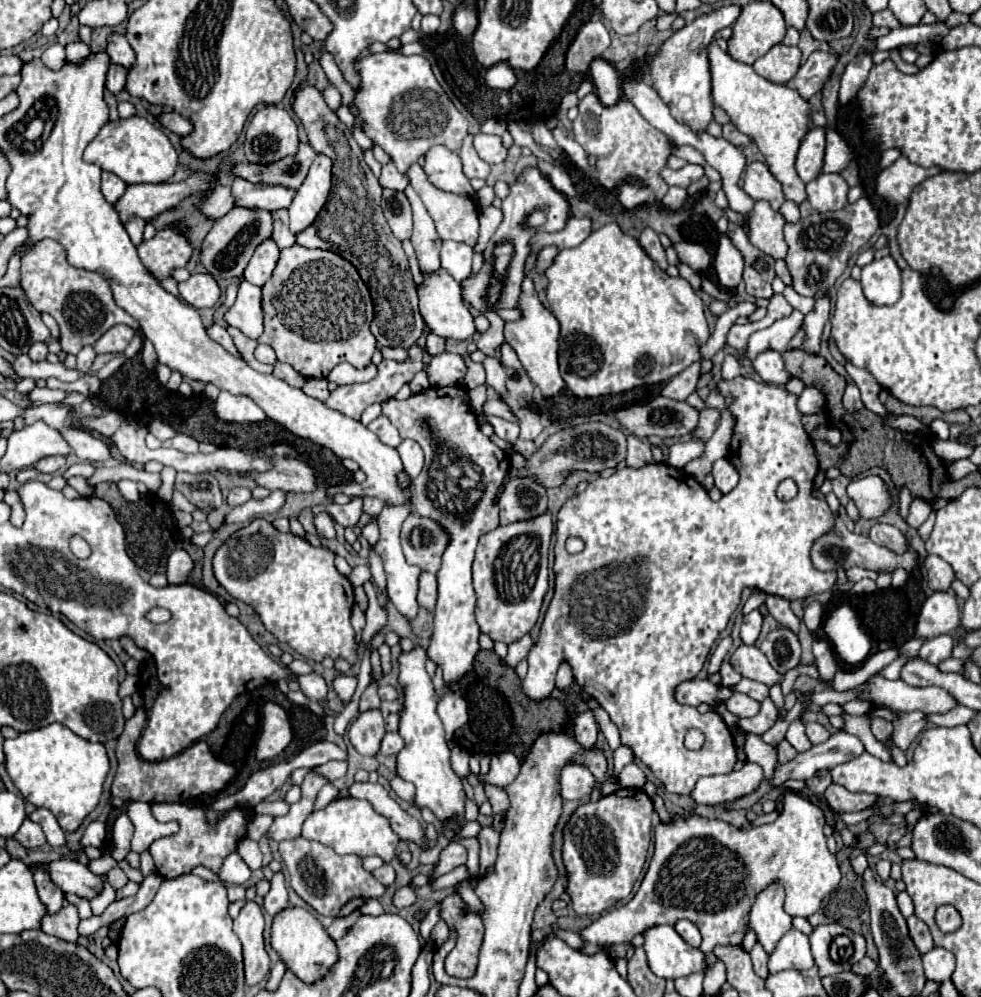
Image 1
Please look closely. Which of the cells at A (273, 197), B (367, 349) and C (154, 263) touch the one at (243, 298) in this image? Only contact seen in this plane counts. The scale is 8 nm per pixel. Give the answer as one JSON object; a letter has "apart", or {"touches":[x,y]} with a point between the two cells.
{"A":"apart","B":{"touches":[263,314]},"C":"apart"}

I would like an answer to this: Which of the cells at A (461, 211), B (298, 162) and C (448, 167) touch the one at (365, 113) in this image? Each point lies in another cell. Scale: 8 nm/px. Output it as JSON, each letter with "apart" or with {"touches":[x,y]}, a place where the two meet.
{"A":{"touches":[410,165]},"B":"apart","C":{"touches":[443,146]}}

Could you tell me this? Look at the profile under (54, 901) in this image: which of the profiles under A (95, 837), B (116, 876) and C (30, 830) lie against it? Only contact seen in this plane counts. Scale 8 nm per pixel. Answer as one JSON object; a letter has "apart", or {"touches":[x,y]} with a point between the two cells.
{"A":"apart","B":"apart","C":"apart"}

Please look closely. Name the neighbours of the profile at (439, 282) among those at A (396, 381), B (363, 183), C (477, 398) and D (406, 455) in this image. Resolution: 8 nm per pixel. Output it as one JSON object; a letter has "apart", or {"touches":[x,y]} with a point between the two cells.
{"A":"apart","B":{"touches":[418,307]},"C":"apart","D":"apart"}

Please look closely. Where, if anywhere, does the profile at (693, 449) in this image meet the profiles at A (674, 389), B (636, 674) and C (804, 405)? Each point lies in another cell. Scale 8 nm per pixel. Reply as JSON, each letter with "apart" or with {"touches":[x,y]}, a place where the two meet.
{"A":"apart","B":{"touches":[674,466]},"C":"apart"}

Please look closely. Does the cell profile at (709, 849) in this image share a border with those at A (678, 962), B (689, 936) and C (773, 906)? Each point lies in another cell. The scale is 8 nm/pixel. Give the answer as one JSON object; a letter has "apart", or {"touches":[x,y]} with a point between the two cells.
{"A":{"touches":[658,924]},"B":{"touches":[696,927]},"C":{"touches":[762,890]}}

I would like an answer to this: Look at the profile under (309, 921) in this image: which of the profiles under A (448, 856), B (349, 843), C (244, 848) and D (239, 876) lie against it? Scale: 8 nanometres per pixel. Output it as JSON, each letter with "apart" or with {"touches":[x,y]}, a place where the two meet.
{"A":"apart","B":"apart","C":"apart","D":"apart"}

